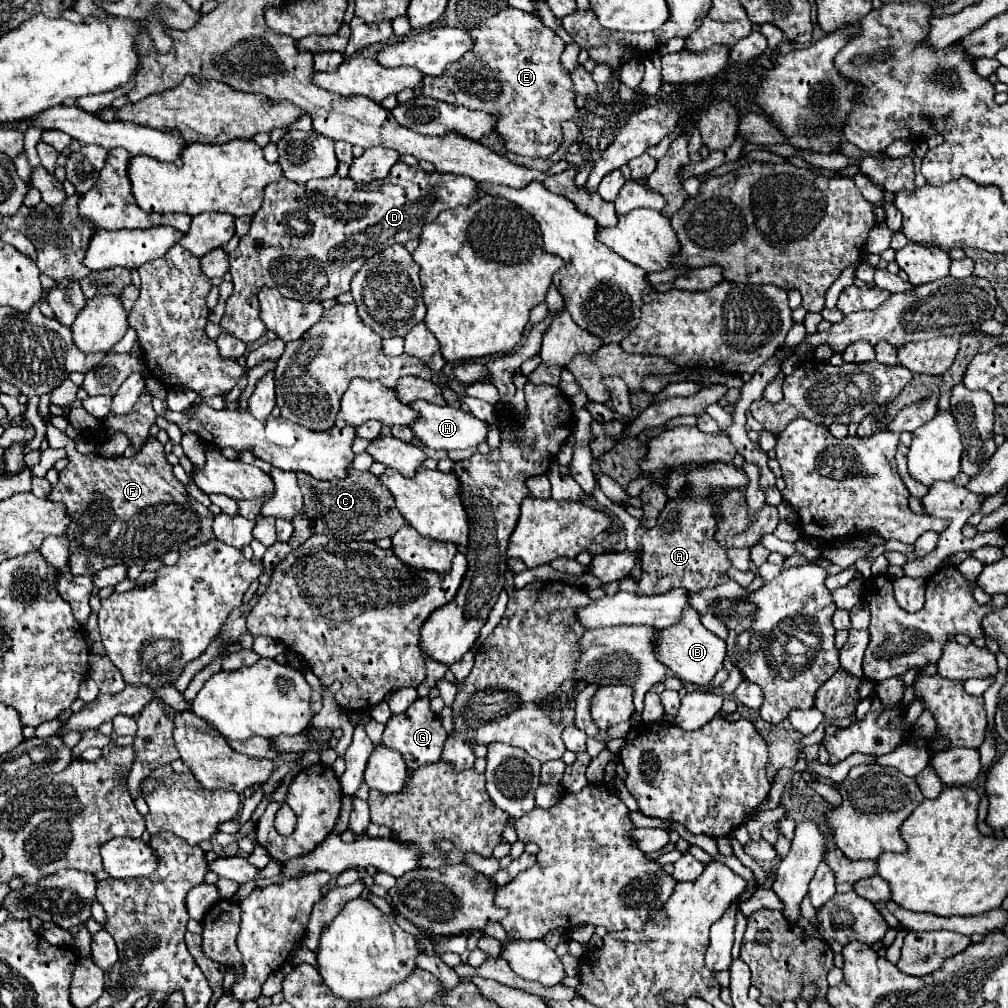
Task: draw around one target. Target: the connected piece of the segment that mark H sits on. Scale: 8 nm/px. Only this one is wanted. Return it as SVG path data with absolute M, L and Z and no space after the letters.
M417 400L411 404L411 408L419 414L415 422L409 424L413 436L427 448L433 450L465 450L471 446L477 446L485 442L487 434L487 424L473 414L465 414L461 408L451 408L451 406L435 406L425 400Z

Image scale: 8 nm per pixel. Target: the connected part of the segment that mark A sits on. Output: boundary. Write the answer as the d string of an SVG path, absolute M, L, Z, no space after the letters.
M709 464L709 470L697 466L687 466L687 496L667 502L661 512L659 524L653 530L647 530L641 538L641 564L643 574L639 582L639 594L663 594L673 588L687 588L699 592L705 588L721 586L729 580L727 572L733 566L727 558L727 552L721 550L715 542L715 518L711 496L733 486L747 486L747 474L737 470L731 464Z

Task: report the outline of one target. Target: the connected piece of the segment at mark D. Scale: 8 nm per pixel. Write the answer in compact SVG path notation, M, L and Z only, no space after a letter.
M397 162L389 176L387 178L381 178L377 182L371 182L371 184L361 184L357 186L357 182L349 182L349 178L339 178L339 176L333 176L333 178L325 178L325 180L309 180L305 184L295 184L295 182L289 182L287 178L281 178L279 182L273 182L265 188L265 200L263 200L263 206L261 210L253 216L251 220L251 228L249 232L239 240L239 246L229 254L229 272L233 276L233 294L229 296L227 300L227 306L225 306L225 313L221 318L221 328L225 332L231 332L235 334L237 338L241 338L243 342L255 342L259 340L267 328L265 324L261 322L259 318L259 306L257 306L257 290L261 290L261 286L273 286L277 288L283 296L287 298L295 298L295 300L303 300L303 302L323 302L327 298L337 298L339 294L343 292L349 292L349 284L351 284L351 278L355 276L355 272L363 266L363 262L369 258L369 256L375 256L377 252L385 250L385 246L391 246L391 244L405 244L407 240L411 238L419 238L421 234L421 228L429 222L433 222L437 218L439 212L443 210L449 210L449 208L457 208L457 206L469 206L473 204L475 200L479 198L479 188L477 188L477 182L471 180L471 178L461 178L461 176L455 176L455 174L427 174L423 172L421 168L411 168L411 166L405 166L403 162Z

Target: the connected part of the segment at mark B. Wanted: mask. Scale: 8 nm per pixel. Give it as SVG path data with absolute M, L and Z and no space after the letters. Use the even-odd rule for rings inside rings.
M685 608L679 622L657 630L653 636L653 646L657 658L683 682L695 684L695 686L709 686L709 680L717 674L717 670L723 668L725 658L725 640L717 638L713 632L709 632L701 620L699 614L693 608Z

